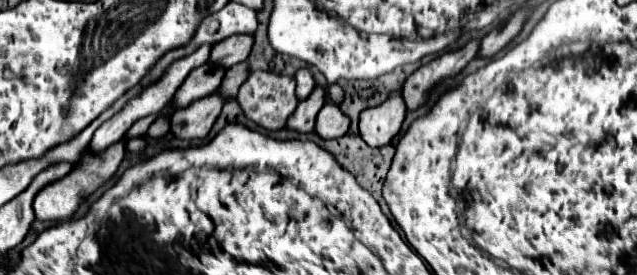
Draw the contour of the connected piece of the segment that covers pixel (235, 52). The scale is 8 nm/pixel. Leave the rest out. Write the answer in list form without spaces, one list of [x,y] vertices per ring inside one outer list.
[[[241,34],[241,36],[227,38],[219,44],[213,44],[209,62],[223,68],[223,70],[229,70],[231,66],[247,60],[247,56],[251,52],[251,46],[253,46],[253,36]]]

